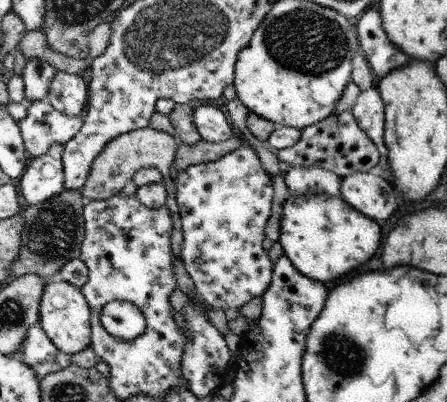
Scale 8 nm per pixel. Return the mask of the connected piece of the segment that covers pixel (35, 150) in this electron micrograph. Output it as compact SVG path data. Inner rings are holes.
M34 100L26 107L27 115L17 124L31 159L46 154L52 144L65 145L84 124L82 116L62 114L43 100Z

